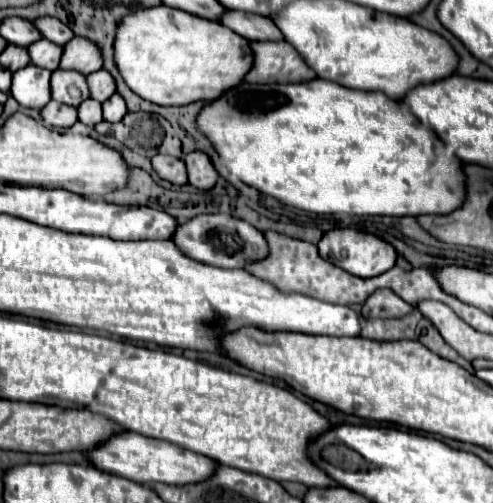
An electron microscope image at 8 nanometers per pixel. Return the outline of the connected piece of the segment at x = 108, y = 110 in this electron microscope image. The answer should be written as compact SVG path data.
M112 94L104 104L102 104L102 116L106 122L120 122L126 114L126 104L120 94Z

